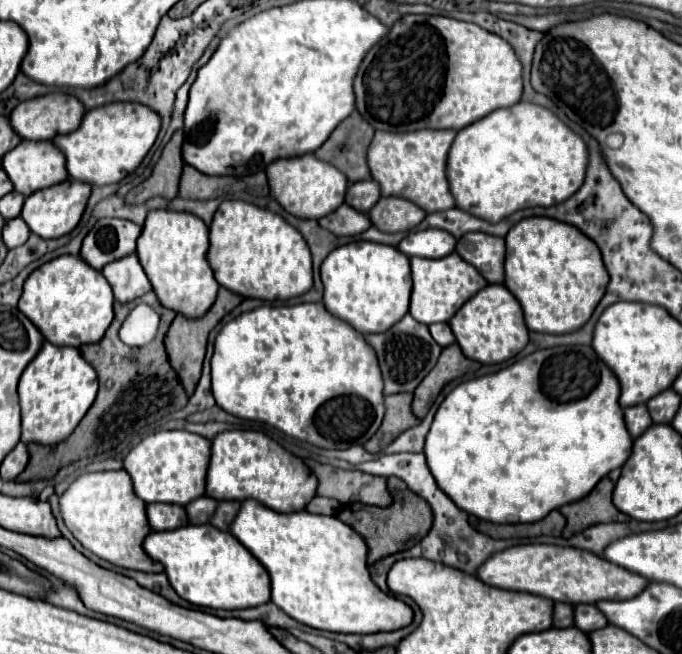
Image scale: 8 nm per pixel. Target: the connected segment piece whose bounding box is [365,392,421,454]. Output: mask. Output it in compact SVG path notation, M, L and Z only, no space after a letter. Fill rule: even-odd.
M399 394L399 396L385 396L385 418L381 428L375 432L371 440L367 440L365 450L371 454L379 454L391 444L401 432L417 426L421 420L411 412L411 400L413 394Z

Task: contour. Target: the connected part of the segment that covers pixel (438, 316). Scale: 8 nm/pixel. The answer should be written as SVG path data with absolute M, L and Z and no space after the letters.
M457 252L439 258L411 258L411 276L413 276L413 292L411 292L411 308L409 314L423 324L447 322L471 296L475 296L481 288L487 286L487 280L477 272L475 266L467 264Z

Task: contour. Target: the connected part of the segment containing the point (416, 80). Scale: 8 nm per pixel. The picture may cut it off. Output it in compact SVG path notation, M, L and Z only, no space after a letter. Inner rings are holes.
M403 16L361 60L353 80L355 108L375 128L387 132L413 132L423 128L461 130L497 108L519 102L523 92L521 64L505 40L471 22L447 16Z

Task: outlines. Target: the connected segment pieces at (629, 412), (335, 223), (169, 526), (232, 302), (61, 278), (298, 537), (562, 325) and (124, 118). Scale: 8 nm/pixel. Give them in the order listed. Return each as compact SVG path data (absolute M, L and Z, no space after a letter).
M637 404L637 406L625 408L625 424L627 424L627 430L629 430L629 434L633 438L641 436L653 424L647 406L645 404Z
M343 204L335 212L319 218L319 226L335 236L355 236L365 232L371 226L371 220L367 220L367 214Z
M147 504L147 516L153 530L175 530L189 524L185 508L177 504Z
M219 288L219 294L217 294L217 300L215 304L211 306L211 310L199 318L199 320L189 320L189 318L183 318L181 314L175 316L175 320L171 322L169 326L169 332L163 340L165 344L165 352L167 352L167 358L169 358L169 364L171 368L175 370L179 382L183 384L185 392L191 396L197 388L197 382L199 382L199 376L201 376L201 364L203 364L203 358L205 358L205 346L207 346L207 338L209 338L209 332L219 324L219 320L229 314L243 298L225 290L225 288Z
M59 256L37 268L23 286L19 310L55 346L95 344L113 320L113 292L99 270L87 266L79 256Z
M245 500L235 524L231 526L231 534L235 534L235 538L267 568L271 576L271 602L305 626L343 634L375 634L405 628L413 620L413 610L405 602L385 594L371 580L365 538L339 518L317 516L307 510L281 514L257 504L257 500Z
M545 216L523 218L505 240L505 286L519 300L527 328L545 334L579 330L591 318L609 284L597 244L579 228Z
M111 102L107 106L89 110L75 132L55 136L53 142L65 154L67 172L71 178L89 182L93 186L105 186L121 182L141 164L153 146L159 128L161 118L151 108L139 102Z

